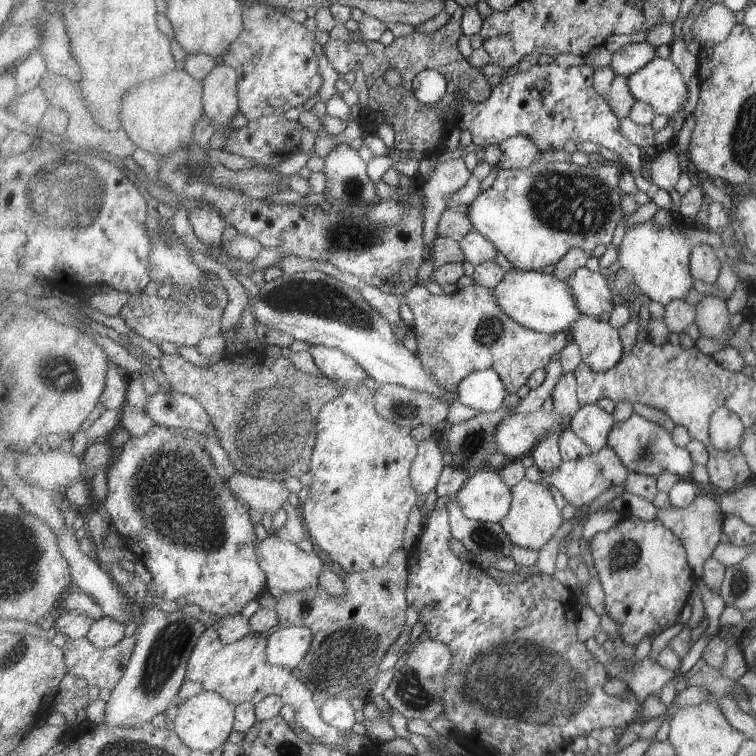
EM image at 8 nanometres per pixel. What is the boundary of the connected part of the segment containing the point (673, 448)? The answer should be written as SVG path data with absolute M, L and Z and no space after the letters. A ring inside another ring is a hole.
M637 414L614 426L609 436L608 446L615 450L630 472L658 478L663 472L670 471L681 479L690 479L691 470L695 468L693 456L685 447L680 448L673 442L671 431Z

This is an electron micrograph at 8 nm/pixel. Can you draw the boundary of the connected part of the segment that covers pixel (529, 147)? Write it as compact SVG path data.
M528 135L509 138L500 146L499 169L523 169L533 165L541 154L539 146Z

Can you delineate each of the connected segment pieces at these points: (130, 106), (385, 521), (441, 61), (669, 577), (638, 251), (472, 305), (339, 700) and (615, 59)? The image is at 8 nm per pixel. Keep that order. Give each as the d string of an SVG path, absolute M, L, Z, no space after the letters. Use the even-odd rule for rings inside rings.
M184 70L169 72L169 76L159 78L151 84L141 84L123 102L123 130L129 138L147 150L167 157L182 149L187 149L195 143L197 124L205 115L203 80L195 80Z
M347 383L345 388L344 394L327 404L320 413L317 447L309 471L313 483L309 486L310 497L301 504L301 511L308 538L338 563L342 571L355 573L384 566L403 546L405 531L410 524L409 516L419 495L410 473L420 442L413 438L411 427L401 427L380 416L376 410L375 394L365 384Z
M458 7L449 21L439 30L424 34L415 32L407 37L396 38L391 45L378 42L349 42L330 40L323 48L324 54L339 73L362 70L366 76L368 106L361 108L357 120L363 122L373 118L376 125L386 123L393 127L396 139L394 150L436 154L444 148L448 135L459 123L460 107L466 101L483 103L492 96L492 85L482 69L474 68L459 52L459 38L462 32L462 19L466 9ZM434 69L447 78L449 91L436 104L425 105L419 102L413 91L413 82L422 71ZM397 70L402 77L401 85L392 86L385 81L388 71ZM371 112L371 116L367 116Z
M626 515L617 526L592 539L591 553L606 593L607 615L620 625L619 637L630 647L673 626L697 586L688 550L658 518L645 522Z
M647 221L629 227L619 246L619 264L633 272L636 291L645 294L650 300L667 307L672 301L685 300L693 290L690 241L685 237L682 228L659 228L653 222Z
M473 282L472 285L452 294L433 296L425 284L417 285L403 294L403 302L410 306L414 316L411 330L415 333L418 344L417 354L423 367L434 377L440 388L451 393L458 393L461 382L476 371L495 370L505 381L507 393L516 394L521 386L529 383L530 377L540 369L545 369L553 361L557 352L562 352L572 341L568 333L547 335L533 331L516 322L501 308L498 294Z
M331 696L324 703L318 703L326 724L344 732L352 732L360 721L360 713L355 712L351 702L344 696Z
M646 41L640 44L627 44L613 54L609 66L617 76L629 78L653 62L655 58L655 48Z

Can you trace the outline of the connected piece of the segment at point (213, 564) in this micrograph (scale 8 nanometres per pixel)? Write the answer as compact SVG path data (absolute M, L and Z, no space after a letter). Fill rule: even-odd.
M159 426L150 434L143 437L132 437L117 453L114 464L105 469L108 478L108 495L105 500L107 513L111 516L111 524L124 540L126 549L131 557L141 561L143 566L151 573L155 583L156 595L165 601L171 601L182 607L186 604L200 607L204 613L211 616L225 617L241 613L247 604L259 599L269 588L268 576L261 569L259 557L256 554L256 547L260 543L249 516L249 506L236 496L231 489L225 485L225 478L217 474L217 468L211 462L209 454L205 452L204 439L201 433L175 427Z

